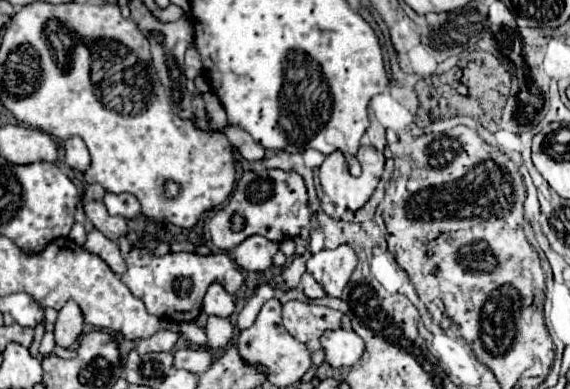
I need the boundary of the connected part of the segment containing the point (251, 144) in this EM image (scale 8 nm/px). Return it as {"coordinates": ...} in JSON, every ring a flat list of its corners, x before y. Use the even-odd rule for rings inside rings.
{"coordinates":[[230,124,230,130,226,130,226,136,228,140,234,144,234,148,246,158,246,160,260,160,264,158,266,150,262,146,258,146,250,134,246,134,244,130,238,130,238,126]]}

